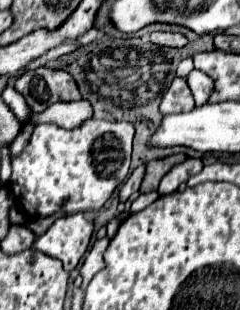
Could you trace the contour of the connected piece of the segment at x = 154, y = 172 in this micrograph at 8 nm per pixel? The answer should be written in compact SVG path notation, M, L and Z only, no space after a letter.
M174 154L174 156L168 156L168 158L162 158L162 160L152 160L146 164L146 174L144 174L144 180L142 180L142 186L140 186L140 194L146 194L146 192L152 192L152 190L158 190L158 184L162 180L162 176L176 164L184 162L186 156L184 154Z

